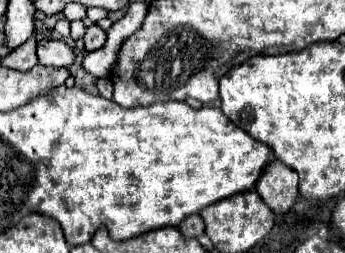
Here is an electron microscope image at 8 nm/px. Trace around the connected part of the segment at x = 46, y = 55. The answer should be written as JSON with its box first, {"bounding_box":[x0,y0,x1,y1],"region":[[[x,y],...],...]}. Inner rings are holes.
{"bounding_box":[37,38,73,66],"region":[[[41,38],[37,42],[37,56],[39,56],[39,64],[45,66],[67,66],[67,56],[69,62],[73,62],[73,50],[57,38]],[[69,52],[69,54],[67,54]]]}

